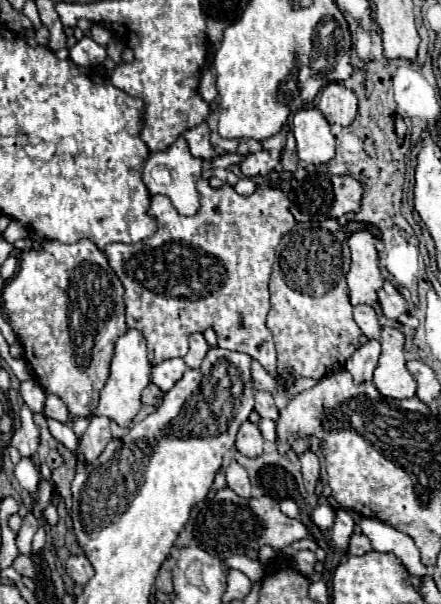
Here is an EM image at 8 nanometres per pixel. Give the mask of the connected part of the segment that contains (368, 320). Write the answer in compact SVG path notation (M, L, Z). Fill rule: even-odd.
M365 304L355 306L353 308L353 318L367 338L375 338L375 340L379 338L379 322L377 322L375 310L371 306L365 306Z

